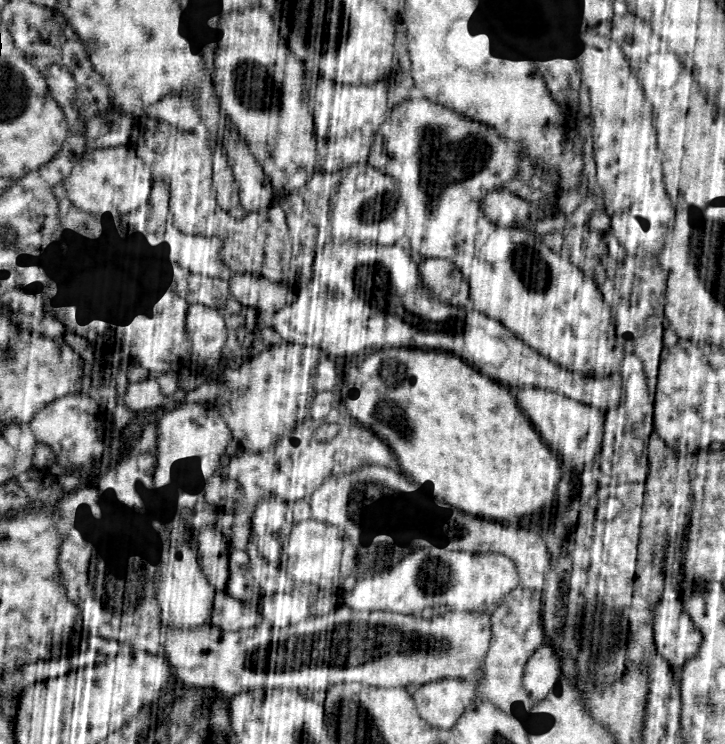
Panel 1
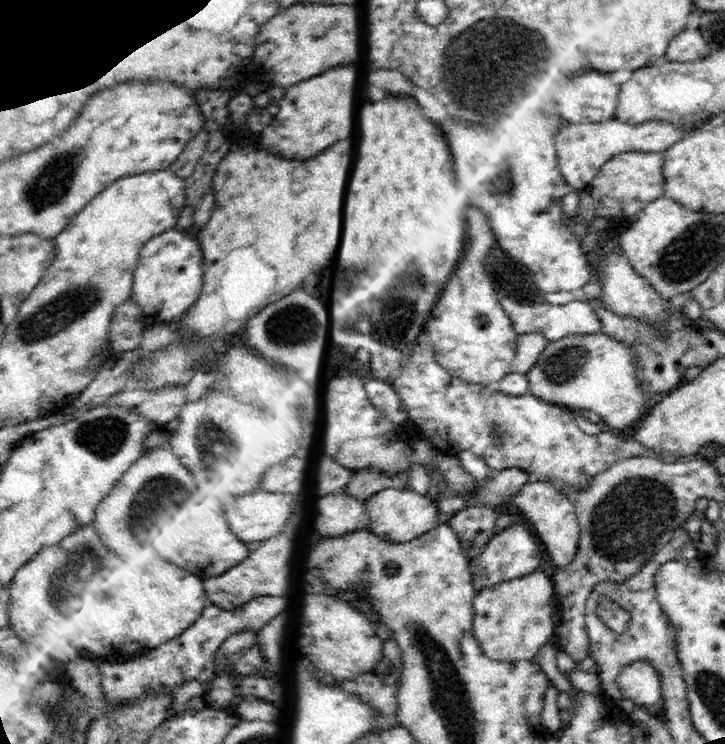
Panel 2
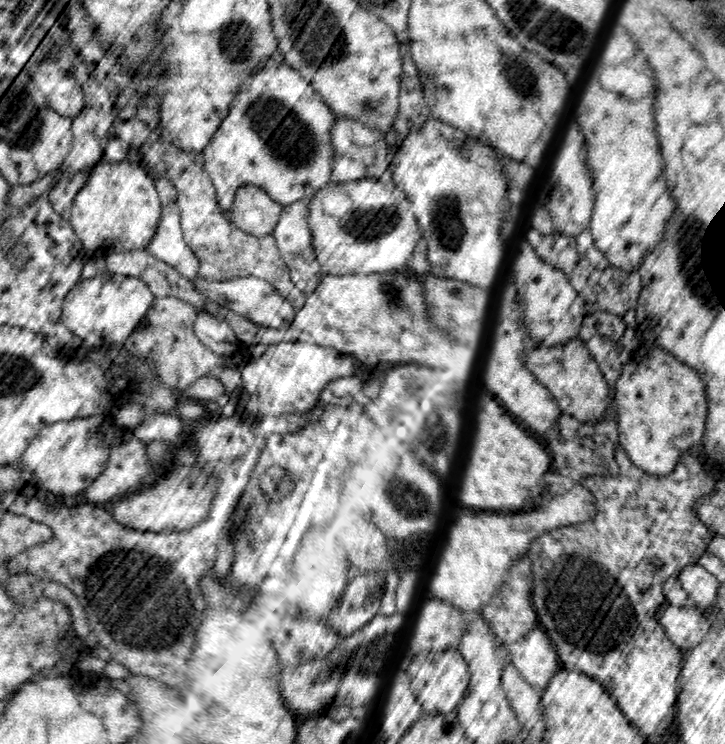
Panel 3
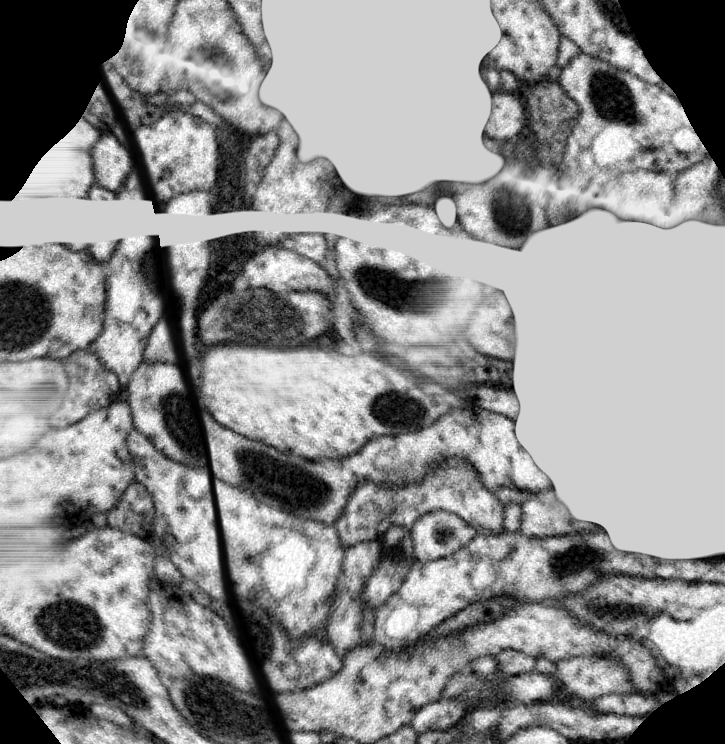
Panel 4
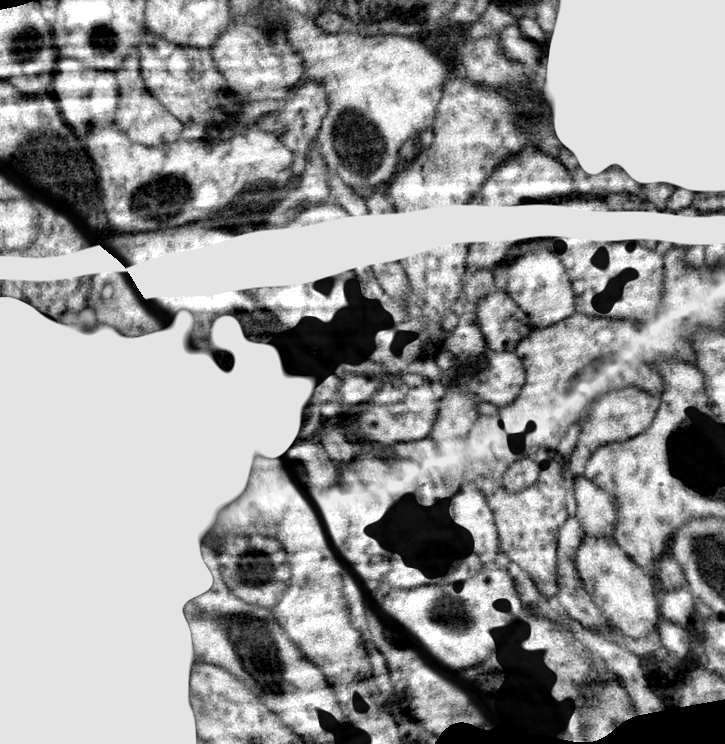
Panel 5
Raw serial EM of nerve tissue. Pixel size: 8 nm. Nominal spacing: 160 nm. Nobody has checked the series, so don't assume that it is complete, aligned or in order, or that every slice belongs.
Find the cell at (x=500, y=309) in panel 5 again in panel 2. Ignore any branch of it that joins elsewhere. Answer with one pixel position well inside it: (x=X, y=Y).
(x=475, y=523)

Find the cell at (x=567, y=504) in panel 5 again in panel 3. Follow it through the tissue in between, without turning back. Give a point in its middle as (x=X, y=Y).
(x=225, y=252)

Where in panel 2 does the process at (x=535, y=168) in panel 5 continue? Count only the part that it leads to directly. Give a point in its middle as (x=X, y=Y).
(x=553, y=515)

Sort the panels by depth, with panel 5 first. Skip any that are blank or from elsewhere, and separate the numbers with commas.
5, 2, 3, 1, 4

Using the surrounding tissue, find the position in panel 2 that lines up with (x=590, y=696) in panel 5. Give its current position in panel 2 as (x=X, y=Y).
(x=126, y=617)

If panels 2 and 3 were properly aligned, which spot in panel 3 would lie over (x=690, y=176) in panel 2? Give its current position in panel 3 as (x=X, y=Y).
(x=432, y=736)

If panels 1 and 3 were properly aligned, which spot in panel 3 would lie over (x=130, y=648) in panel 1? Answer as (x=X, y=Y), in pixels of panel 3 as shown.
(x=147, y=673)

